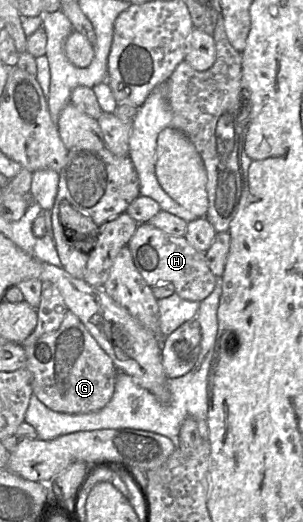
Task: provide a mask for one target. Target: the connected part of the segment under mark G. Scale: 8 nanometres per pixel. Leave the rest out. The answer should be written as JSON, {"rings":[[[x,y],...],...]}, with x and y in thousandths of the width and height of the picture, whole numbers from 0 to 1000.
{"rings":[[[221,596],[191,630],[76,665],[83,705],[106,720],[109,755],[162,784],[221,793],[281,793],[327,787],[366,766],[393,709],[234,596]]]}

